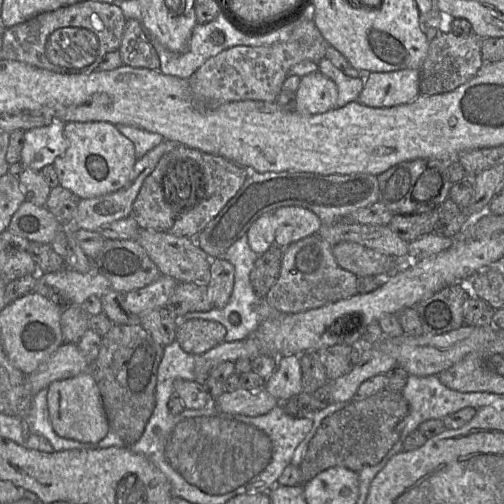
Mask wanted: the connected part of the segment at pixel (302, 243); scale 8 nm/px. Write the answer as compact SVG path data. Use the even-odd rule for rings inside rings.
M317 233L283 248L279 277L265 300L280 313L299 313L352 297L357 292L357 282L358 276L339 266L333 256L333 246Z

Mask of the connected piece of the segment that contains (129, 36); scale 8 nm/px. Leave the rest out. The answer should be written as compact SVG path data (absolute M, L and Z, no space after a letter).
M125 19L119 48L123 64L134 68L159 70L160 60L141 22Z

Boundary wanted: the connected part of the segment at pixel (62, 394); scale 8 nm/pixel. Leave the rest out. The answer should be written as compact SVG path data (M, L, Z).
M90 370L75 377L52 382L46 390L50 422L57 435L93 444L97 444L107 435L110 426L100 391Z

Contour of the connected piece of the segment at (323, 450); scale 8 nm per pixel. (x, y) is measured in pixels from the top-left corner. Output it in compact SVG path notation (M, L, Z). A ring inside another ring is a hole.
M384 389L369 397L354 398L327 416L310 440L300 463L301 485L332 467L344 467L359 473L378 464L397 443L409 415L409 403L402 392Z

